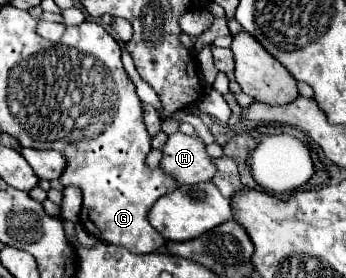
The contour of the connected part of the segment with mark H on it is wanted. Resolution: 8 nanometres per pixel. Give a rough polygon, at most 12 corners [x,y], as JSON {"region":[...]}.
{"region":[[197,137],[167,139],[159,169],[177,185],[209,181],[217,171]]}

